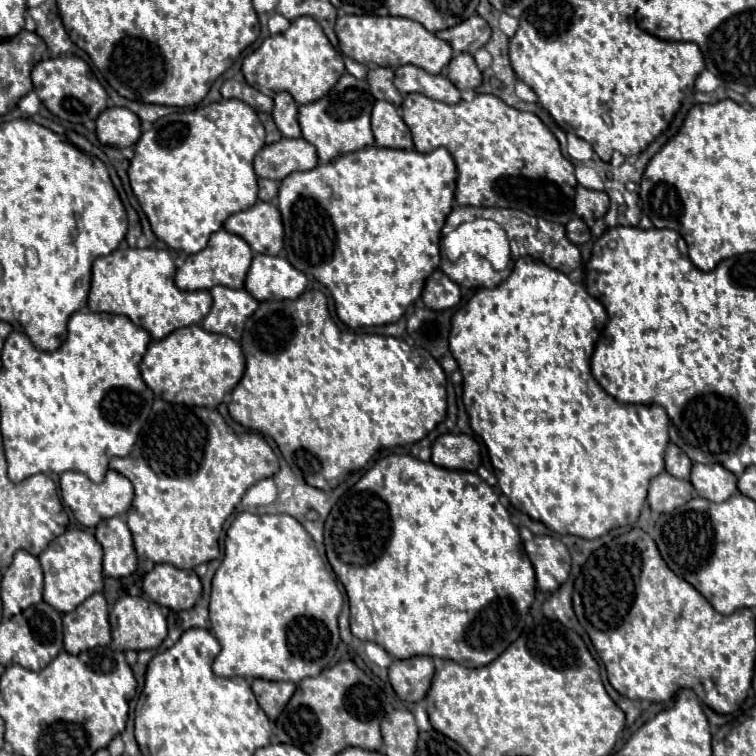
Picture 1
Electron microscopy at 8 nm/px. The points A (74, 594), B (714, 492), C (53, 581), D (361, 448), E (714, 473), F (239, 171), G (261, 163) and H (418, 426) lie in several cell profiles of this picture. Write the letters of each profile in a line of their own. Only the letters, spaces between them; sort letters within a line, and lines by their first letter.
A C
B E
D H
F
G

